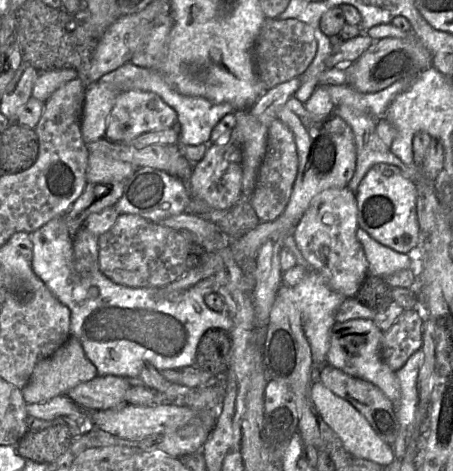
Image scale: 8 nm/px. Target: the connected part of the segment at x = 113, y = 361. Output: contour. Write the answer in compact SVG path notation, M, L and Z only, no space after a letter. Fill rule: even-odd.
M56 217L51 219L45 225L40 227L34 232L30 233L30 239L33 244L31 267L36 276L47 286L47 288L53 293L53 295L65 306L70 309L71 322L70 322L70 335L76 337L83 347L83 350L87 358L95 365L99 376L117 376L121 378L127 378L131 381L139 382L139 375L142 368L146 364L153 365L158 371L181 369L184 367L194 367L196 358L199 352L199 344L202 341L203 335L208 330L223 330L230 334L233 327L233 322L227 312L214 312L207 307L203 297L191 288L184 294L173 296L168 298L163 294L162 288L132 288L123 285L116 284L102 272L97 271L90 275L81 274L75 266L75 256L73 248L73 237L70 236L66 230L62 217Z

